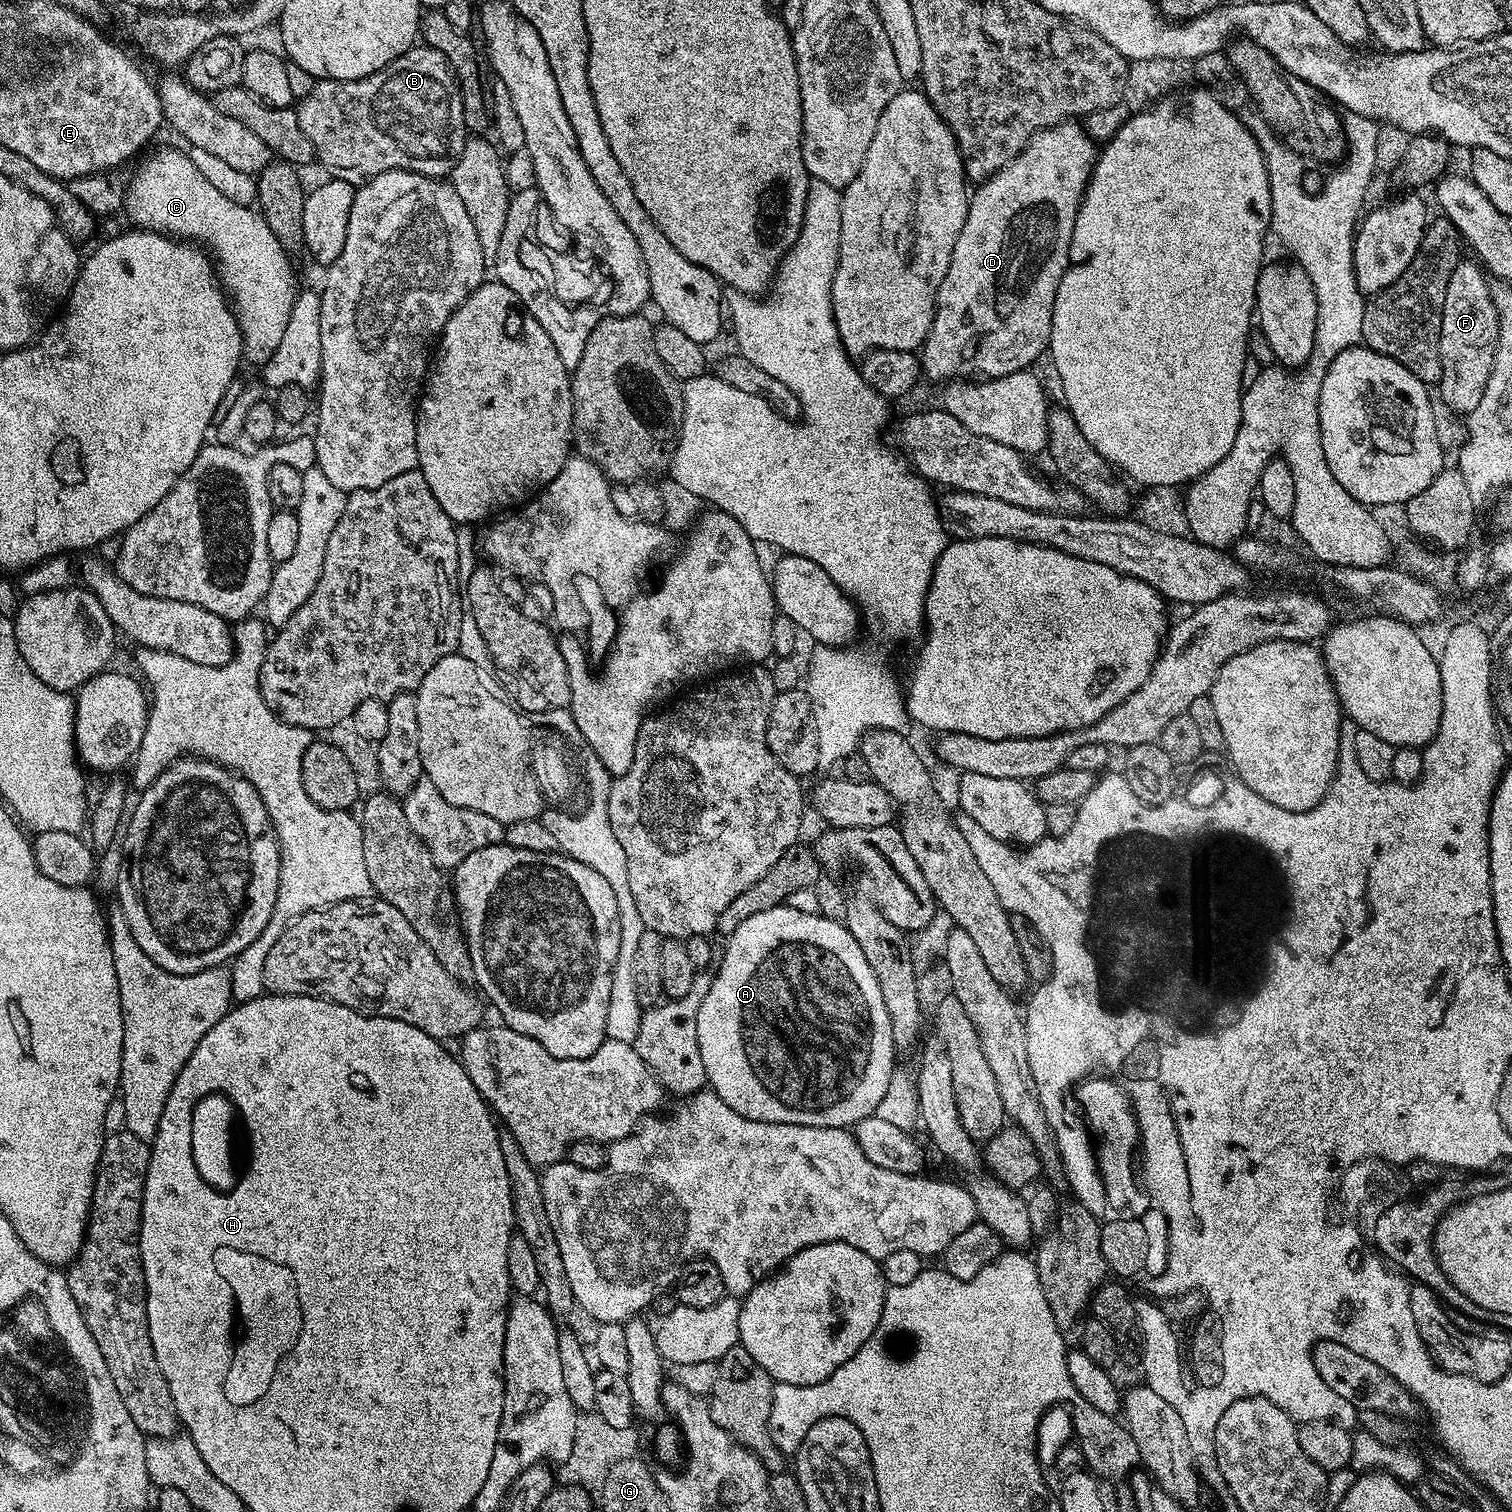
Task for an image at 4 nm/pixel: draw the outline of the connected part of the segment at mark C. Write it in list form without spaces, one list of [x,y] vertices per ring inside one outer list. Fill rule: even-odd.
[[[156,152],[136,173],[131,173],[126,193],[127,212],[130,219],[136,220],[137,229],[163,232],[173,238],[199,242],[211,249],[219,283],[230,297],[232,310],[240,323],[240,333],[245,338],[245,353],[249,357],[257,356],[260,362],[270,359],[272,351],[278,350],[282,334],[286,334],[286,322],[290,322],[290,310],[296,305],[298,287],[295,274],[288,273],[289,253],[282,250],[280,239],[275,236],[274,230],[270,230],[263,215],[247,204],[232,204],[226,194],[214,190],[214,186],[202,178],[191,155],[184,153],[183,156],[180,152]]]

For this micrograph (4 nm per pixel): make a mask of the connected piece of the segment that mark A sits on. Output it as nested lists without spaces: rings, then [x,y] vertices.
[[[781,906],[770,910],[762,910],[762,914],[754,914],[754,918],[746,918],[746,922],[742,922],[742,926],[738,926],[738,930],[734,930],[734,934],[727,937],[725,944],[728,945],[724,948],[724,957],[720,960],[720,969],[714,972],[710,990],[706,994],[706,998],[702,998],[702,1006],[698,1010],[698,1050],[702,1050],[702,1066],[706,1066],[711,1091],[717,1092],[722,1098],[722,1102],[726,1102],[726,1106],[730,1106],[738,1114],[742,1114],[751,1120],[761,1120],[771,1124],[801,1124],[802,1126],[814,1126],[815,1128],[848,1128],[856,1125],[862,1118],[873,1115],[878,1102],[882,1102],[882,1094],[886,1094],[886,1090],[890,1086],[894,1075],[892,1059],[897,1059],[898,1053],[892,1041],[890,1018],[886,1014],[886,1002],[882,1002],[882,990],[878,990],[878,978],[874,978],[874,970],[870,970],[870,962],[866,962],[866,954],[862,954],[862,946],[858,946],[858,942],[854,942],[854,938],[849,934],[843,923],[839,919],[827,920],[824,914],[806,914],[802,910]]]

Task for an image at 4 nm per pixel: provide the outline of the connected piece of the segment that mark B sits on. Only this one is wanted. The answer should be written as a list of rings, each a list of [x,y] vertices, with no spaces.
[[[413,46],[408,51],[401,54],[397,60],[385,64],[382,70],[378,70],[374,74],[370,74],[366,78],[358,78],[357,80],[326,80],[317,79],[314,90],[304,99],[295,105],[298,120],[305,131],[306,136],[310,138],[310,142],[316,150],[316,157],[319,163],[324,163],[328,167],[327,175],[334,180],[341,180],[353,186],[359,186],[372,180],[378,174],[389,172],[395,168],[401,168],[407,172],[417,172],[423,176],[434,176],[444,178],[451,173],[454,163],[453,157],[448,157],[448,127],[452,124],[452,91],[457,91],[458,81],[448,65],[448,59],[444,57],[438,50],[427,46]]]

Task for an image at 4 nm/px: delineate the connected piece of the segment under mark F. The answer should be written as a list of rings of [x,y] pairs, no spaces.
[[[1461,262],[1454,274],[1450,274],[1450,286],[1446,286],[1446,306],[1442,306],[1440,335],[1442,378],[1438,391],[1445,406],[1461,414],[1472,412],[1474,406],[1482,402],[1486,382],[1490,382],[1496,348],[1499,347],[1500,315],[1492,301],[1493,287],[1481,265],[1471,263]]]

